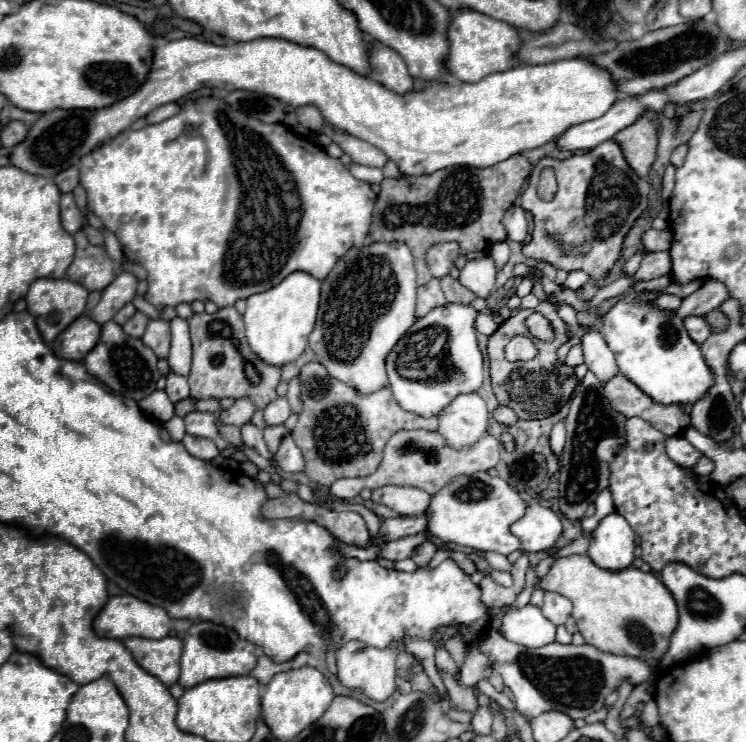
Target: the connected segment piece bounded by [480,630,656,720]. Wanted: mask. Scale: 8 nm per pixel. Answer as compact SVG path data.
M488 630L480 640L480 652L490 660L490 666L514 694L514 704L520 714L534 718L544 710L560 710L570 718L586 718L602 708L604 698L620 686L622 680L630 680L634 686L650 682L656 676L656 666L628 656L616 656L602 652L590 644L546 644L542 648L524 648L508 642L496 630Z

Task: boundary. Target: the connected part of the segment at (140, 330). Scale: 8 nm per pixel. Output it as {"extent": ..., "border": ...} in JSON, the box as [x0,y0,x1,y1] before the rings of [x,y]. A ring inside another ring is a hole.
{"extent":[122,310,148,338],"border":[[[136,310],[136,314],[122,326],[124,328],[124,332],[126,334],[132,334],[134,338],[142,338],[142,334],[144,334],[144,330],[146,330],[146,326],[148,326],[148,316],[146,314],[142,314],[142,312],[138,312]]]}

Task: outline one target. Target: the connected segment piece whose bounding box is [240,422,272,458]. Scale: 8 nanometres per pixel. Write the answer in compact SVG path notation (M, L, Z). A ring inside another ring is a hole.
M246 422L242 428L240 428L240 432L242 432L242 442L246 444L246 446L250 446L250 448L254 448L260 456L264 456L264 458L270 458L272 454L268 452L268 448L266 448L266 442L264 442L264 436L262 436L262 428L258 428L258 426L254 426L252 422Z

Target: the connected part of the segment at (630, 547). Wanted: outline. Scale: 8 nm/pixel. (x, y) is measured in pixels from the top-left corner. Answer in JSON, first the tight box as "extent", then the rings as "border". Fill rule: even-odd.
{"extent":[588,510,634,570],"border":[[[616,510],[604,516],[592,532],[588,556],[604,570],[622,570],[634,560],[634,530]]]}

